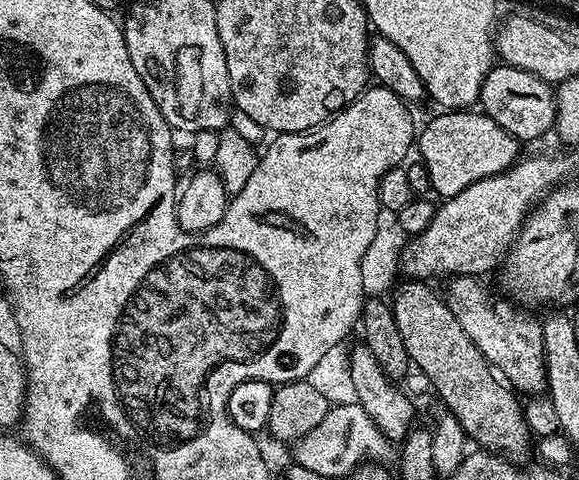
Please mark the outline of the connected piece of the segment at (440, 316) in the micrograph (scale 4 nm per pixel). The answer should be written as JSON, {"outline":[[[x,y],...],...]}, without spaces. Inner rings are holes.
{"outline":[[[401,279],[391,293],[395,327],[399,327],[399,336],[403,339],[403,347],[407,347],[410,362],[419,372],[425,373],[434,391],[441,396],[444,408],[458,419],[470,442],[478,441],[482,450],[506,459],[518,459],[528,451],[531,440],[522,404],[520,400],[517,401],[518,396],[494,373],[478,347],[459,325],[459,319],[451,315],[451,307],[445,302],[444,296],[429,285],[432,284],[421,279]]]}

